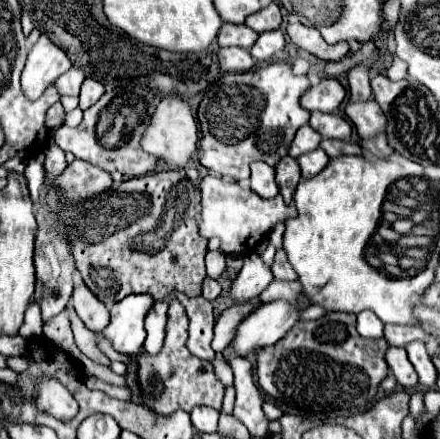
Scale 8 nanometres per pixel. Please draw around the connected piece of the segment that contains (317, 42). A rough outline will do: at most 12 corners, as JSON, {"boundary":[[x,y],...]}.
{"boundary":[[300,21],[286,33],[294,45],[322,61],[340,61],[346,41],[328,45],[320,31]]}

